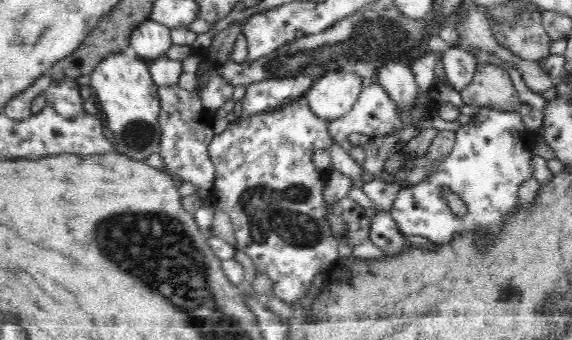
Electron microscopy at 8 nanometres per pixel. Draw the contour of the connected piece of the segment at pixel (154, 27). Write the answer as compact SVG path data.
M148 20L132 32L128 50L150 61L165 56L170 46L172 46L170 29Z

